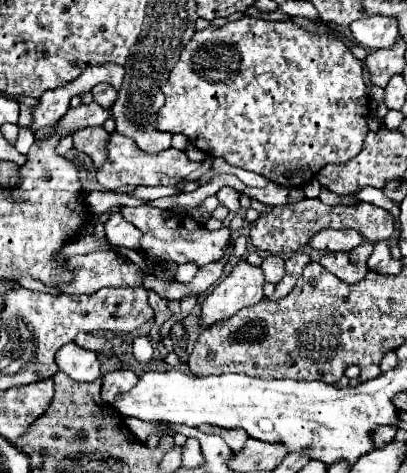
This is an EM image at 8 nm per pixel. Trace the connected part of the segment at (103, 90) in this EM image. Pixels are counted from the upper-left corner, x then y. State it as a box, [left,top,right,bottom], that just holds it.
[91,83,117,107]

